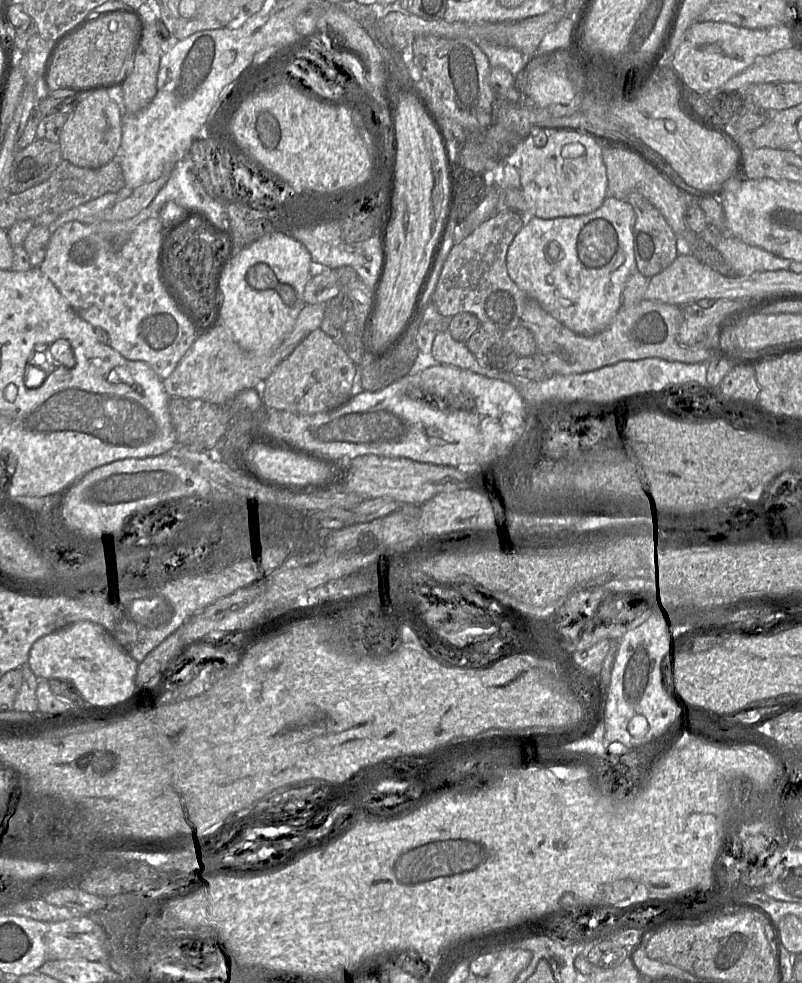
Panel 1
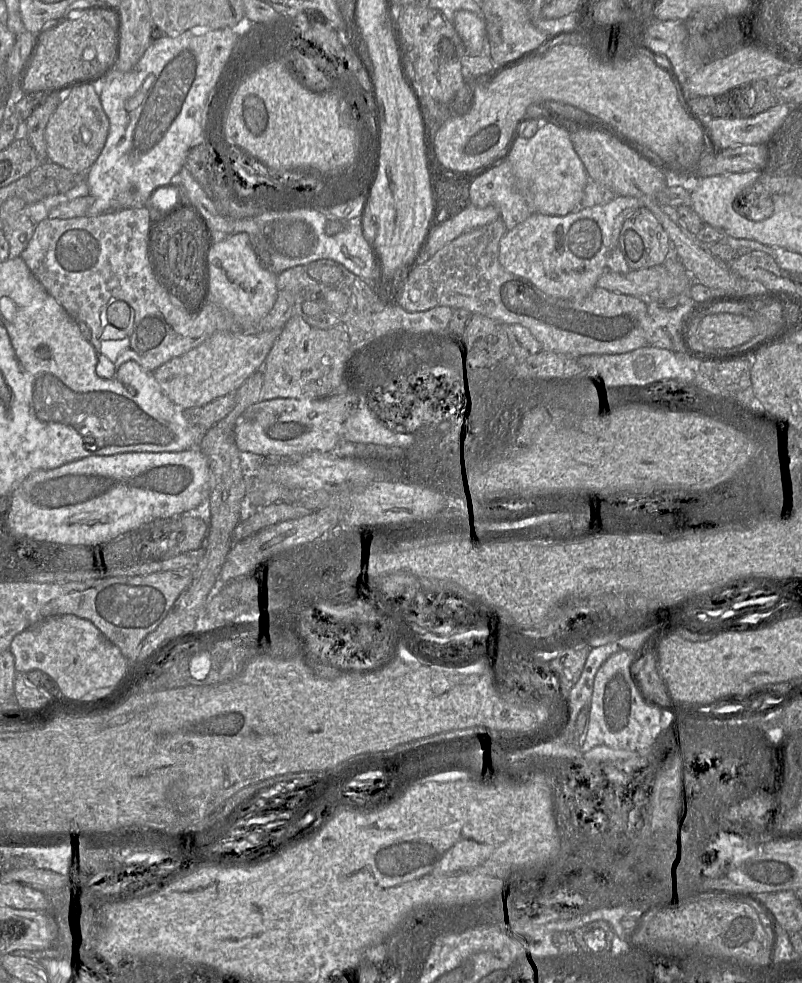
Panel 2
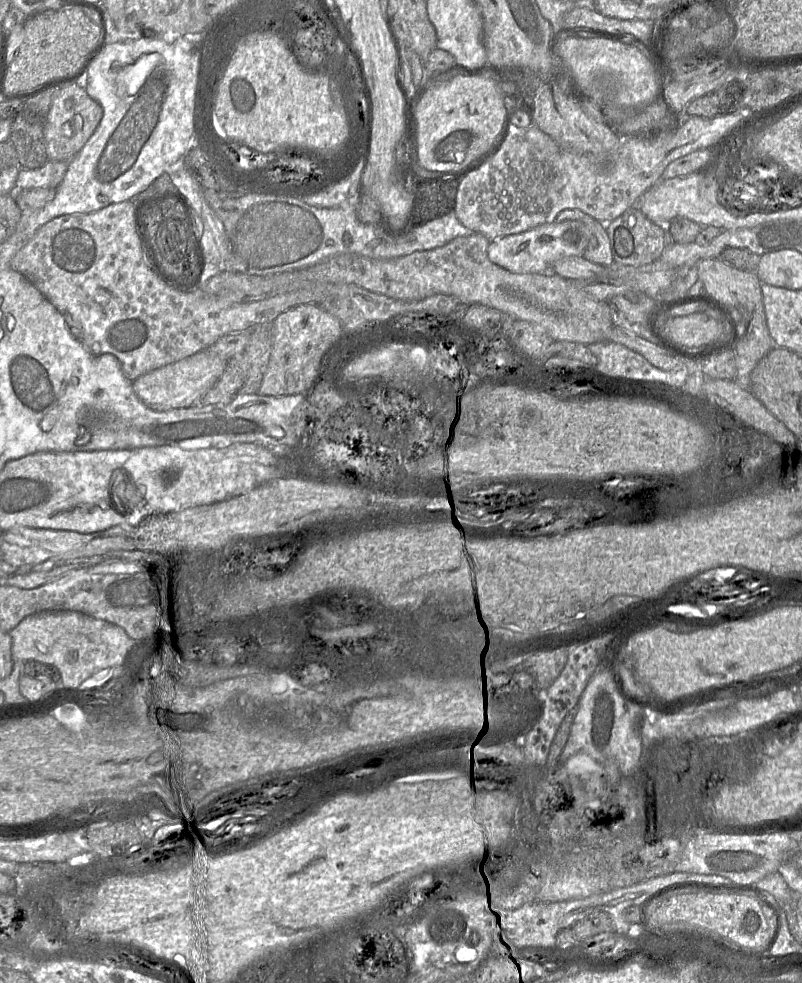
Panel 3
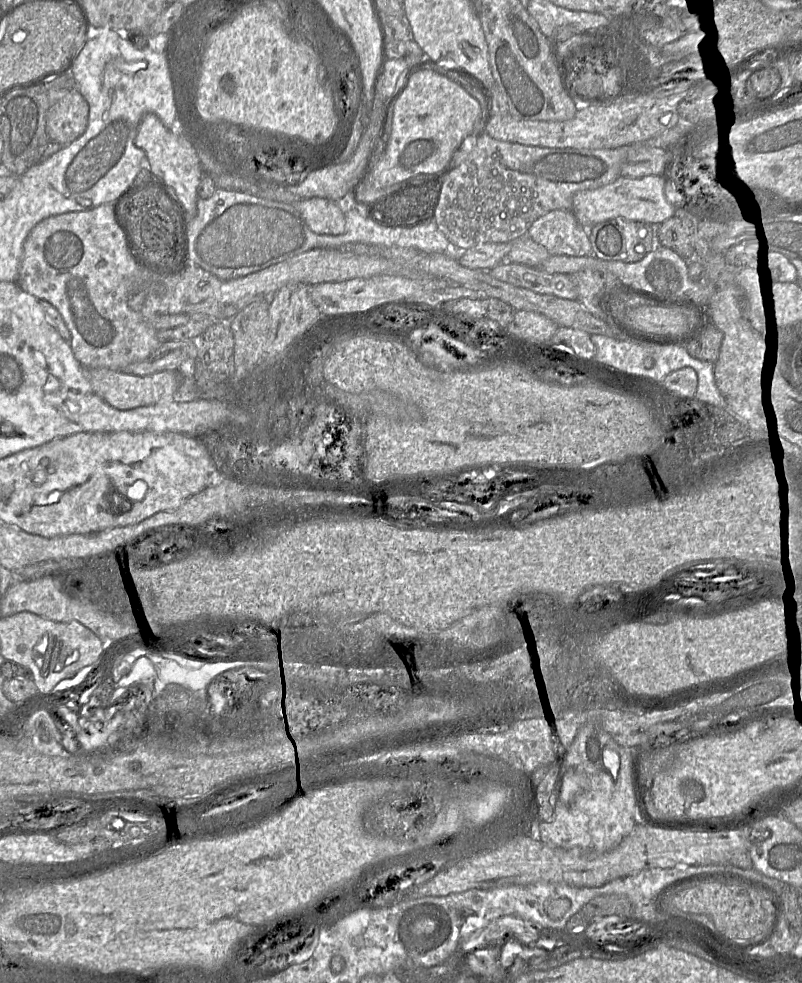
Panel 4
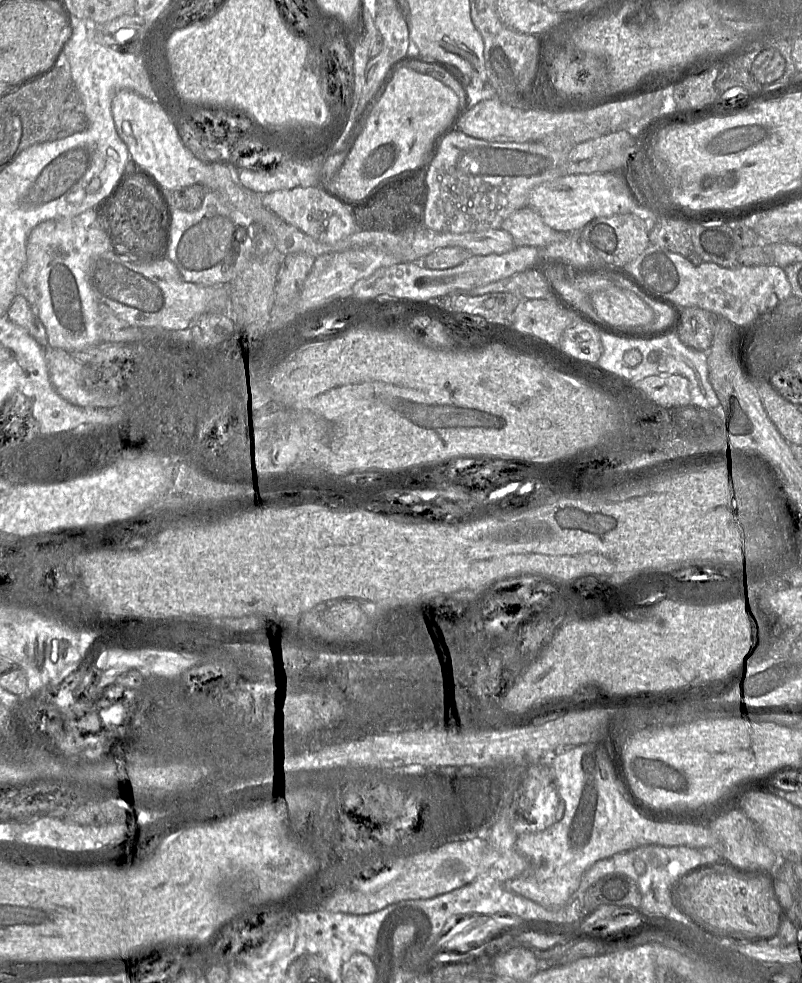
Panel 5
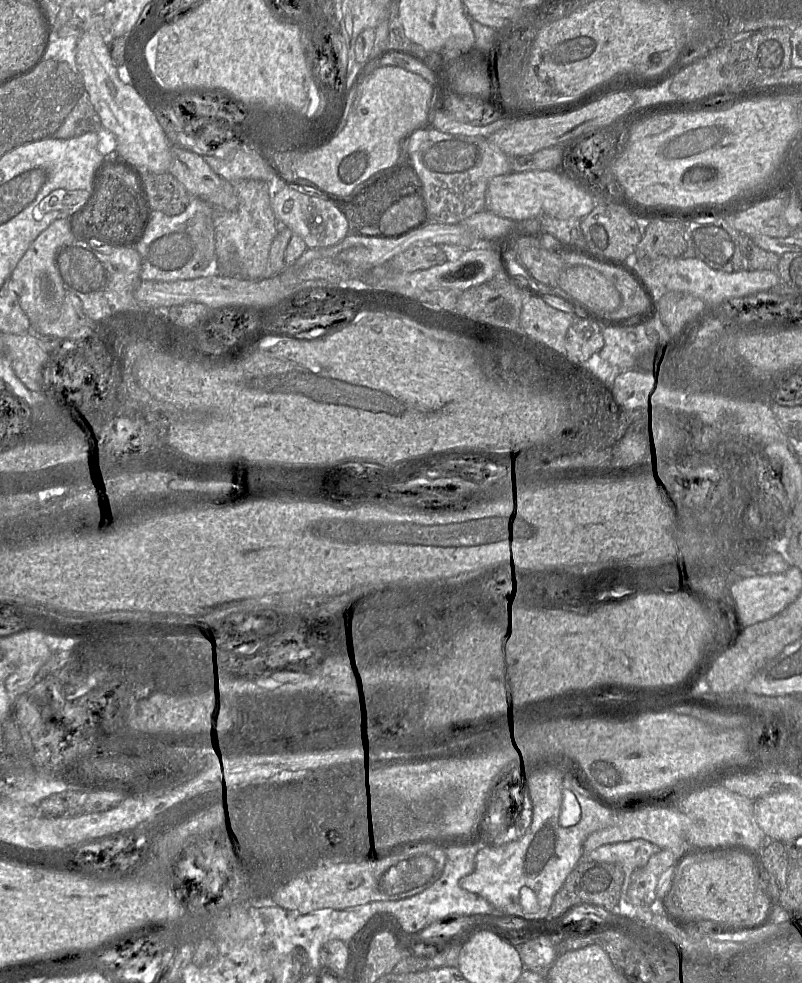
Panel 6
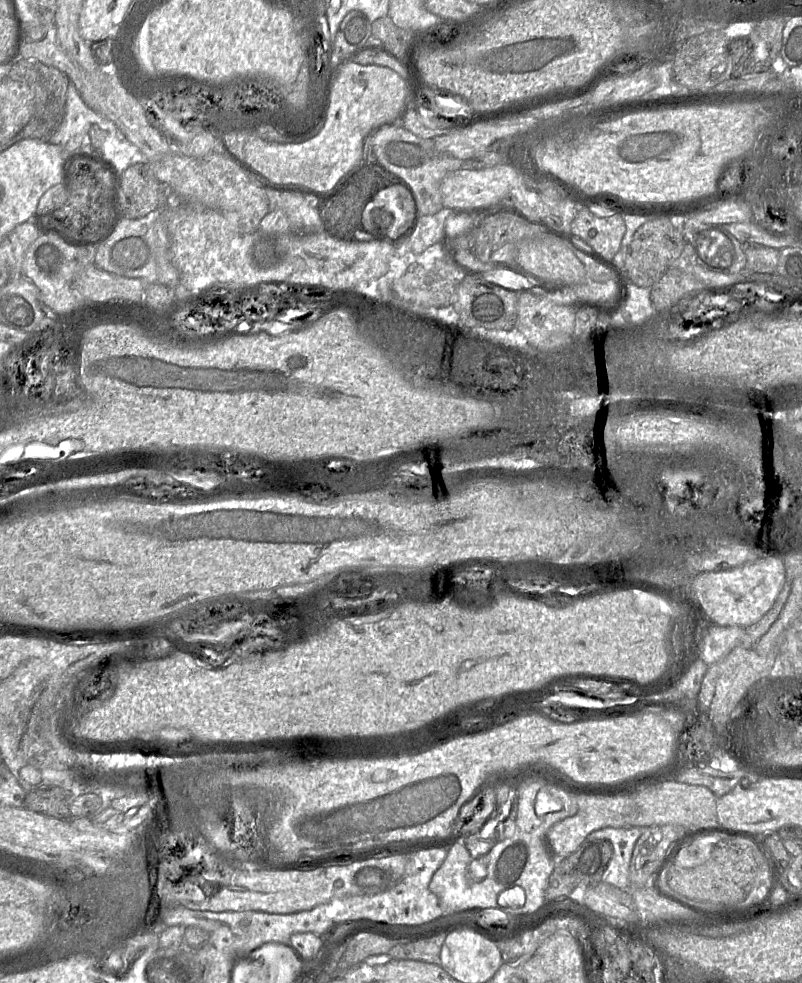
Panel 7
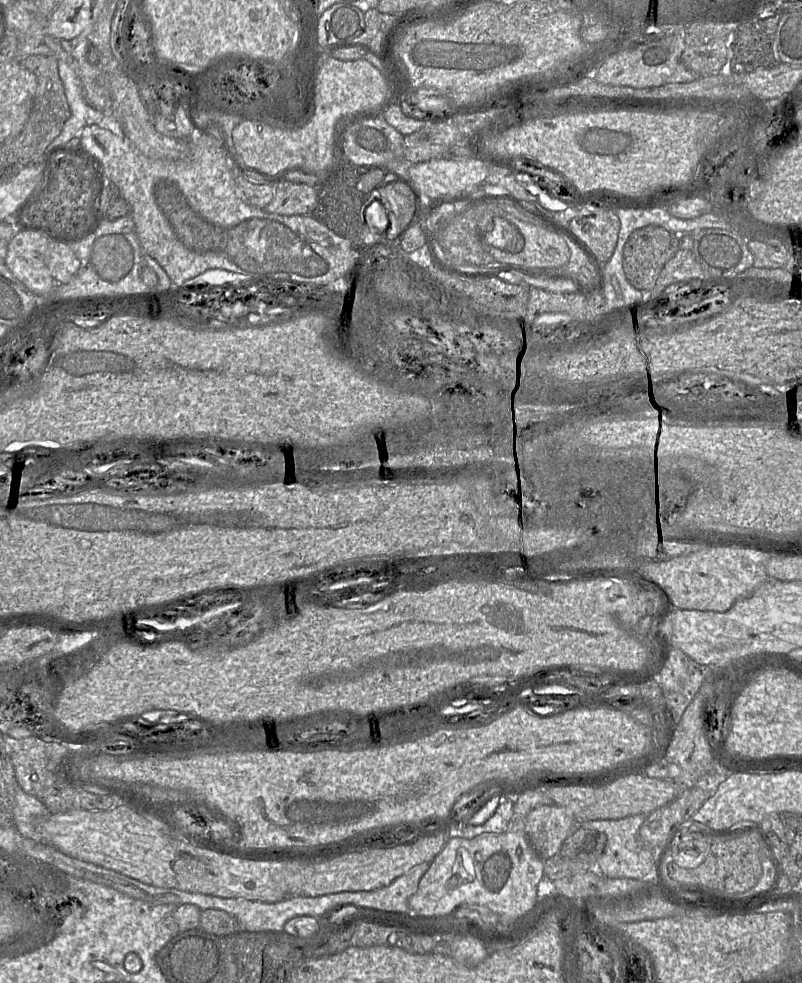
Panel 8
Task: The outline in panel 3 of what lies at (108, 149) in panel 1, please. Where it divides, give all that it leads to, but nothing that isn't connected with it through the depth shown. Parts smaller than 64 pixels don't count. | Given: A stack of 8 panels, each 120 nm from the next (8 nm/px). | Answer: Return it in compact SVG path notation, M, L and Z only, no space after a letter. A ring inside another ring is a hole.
M76 83L60 87L53 100L44 127L44 139L49 160L70 161L86 144L103 117L102 107L93 100L85 88Z

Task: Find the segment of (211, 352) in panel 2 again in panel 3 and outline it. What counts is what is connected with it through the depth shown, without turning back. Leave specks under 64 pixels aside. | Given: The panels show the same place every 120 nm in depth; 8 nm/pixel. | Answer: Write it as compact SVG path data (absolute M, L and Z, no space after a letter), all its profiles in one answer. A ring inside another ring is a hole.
M202 350L136 378L132 381L132 387L138 398L155 411L191 407L216 384L225 370L227 361L222 360L215 353Z

